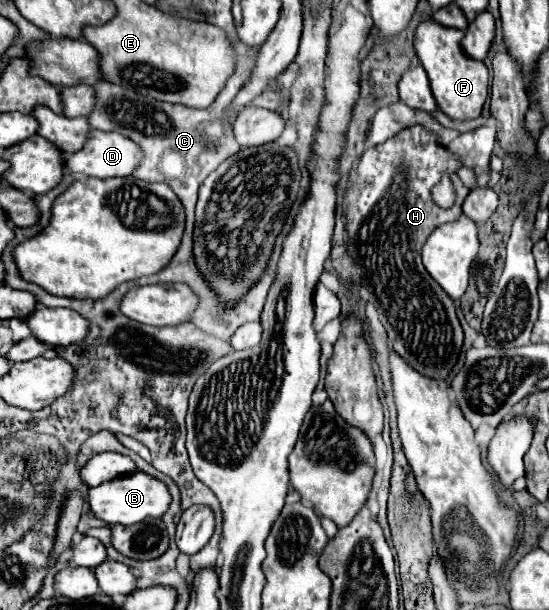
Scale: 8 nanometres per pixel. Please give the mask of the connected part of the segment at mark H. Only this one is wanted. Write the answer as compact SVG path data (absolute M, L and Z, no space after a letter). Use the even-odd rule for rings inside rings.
M412 125L390 137L388 141L374 145L366 149L360 157L358 167L350 173L350 183L364 183L364 191L360 191L356 197L360 197L360 203L346 203L346 233L348 233L348 243L346 249L350 251L354 265L356 265L356 277L368 295L368 301L376 307L378 317L382 325L388 331L388 337L392 341L394 351L418 373L430 377L430 379L446 379L452 367L456 365L462 343L464 343L464 333L460 327L460 321L456 317L456 307L454 301L442 287L428 275L428 271L422 265L420 251L422 245L426 243L428 235L440 225L448 221L456 221L462 215L462 203L468 195L468 189L456 175L460 169L460 161L446 149L446 145L440 143L438 135L432 133L426 127ZM402 173L402 179L396 179L396 175ZM448 173L454 191L456 191L456 203L450 209L440 209L430 195L430 189L440 181L440 177Z

